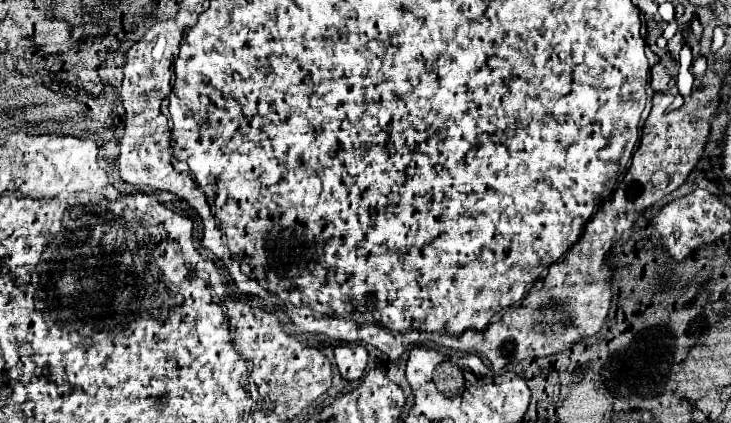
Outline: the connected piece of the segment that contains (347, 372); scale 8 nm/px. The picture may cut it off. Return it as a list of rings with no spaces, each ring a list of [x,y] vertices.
[[[340,345],[334,349],[334,357],[336,357],[336,365],[340,369],[340,375],[350,381],[360,379],[366,369],[366,363],[368,363],[368,353],[362,345],[356,345],[356,347]]]

